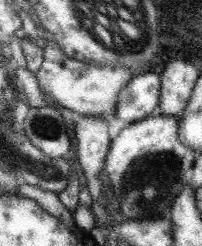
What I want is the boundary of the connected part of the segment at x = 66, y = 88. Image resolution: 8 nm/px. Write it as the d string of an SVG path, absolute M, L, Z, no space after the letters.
M46 41L42 48L42 62L34 72L40 92L47 92L51 100L67 110L73 111L76 117L103 117L105 122L114 118L119 89L131 79L130 68L119 66L95 66L73 60L63 54L54 41Z

